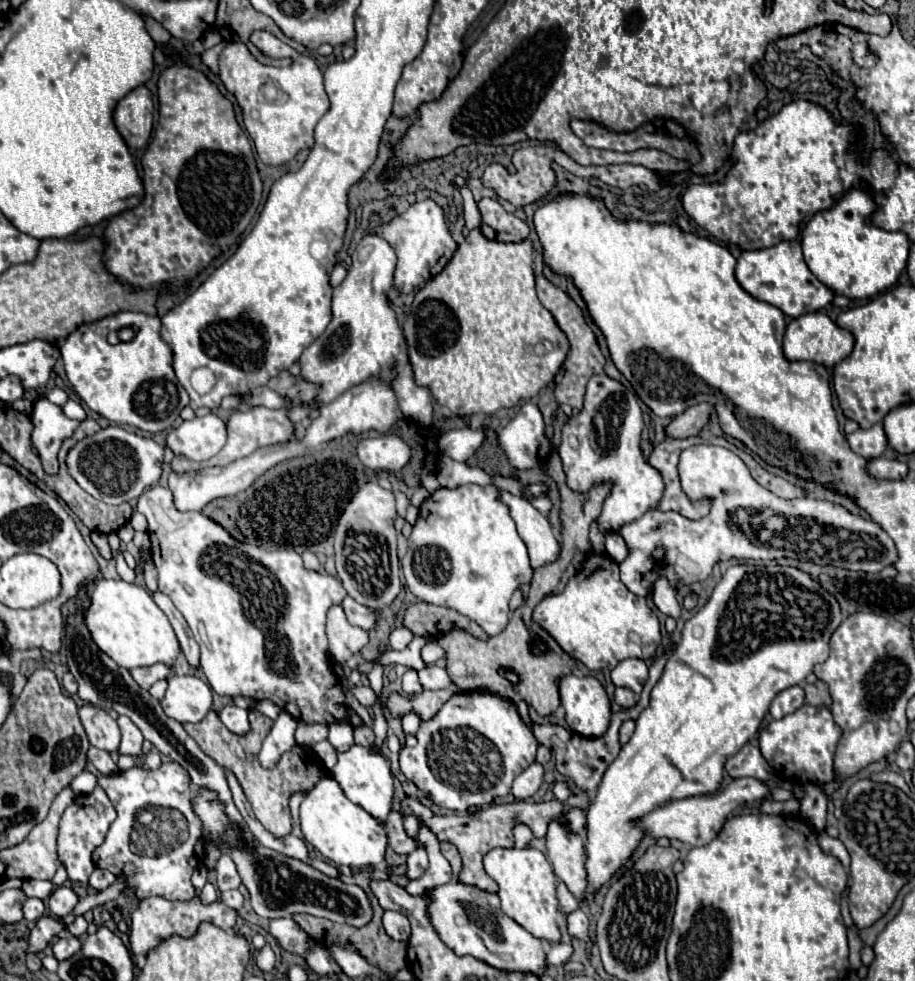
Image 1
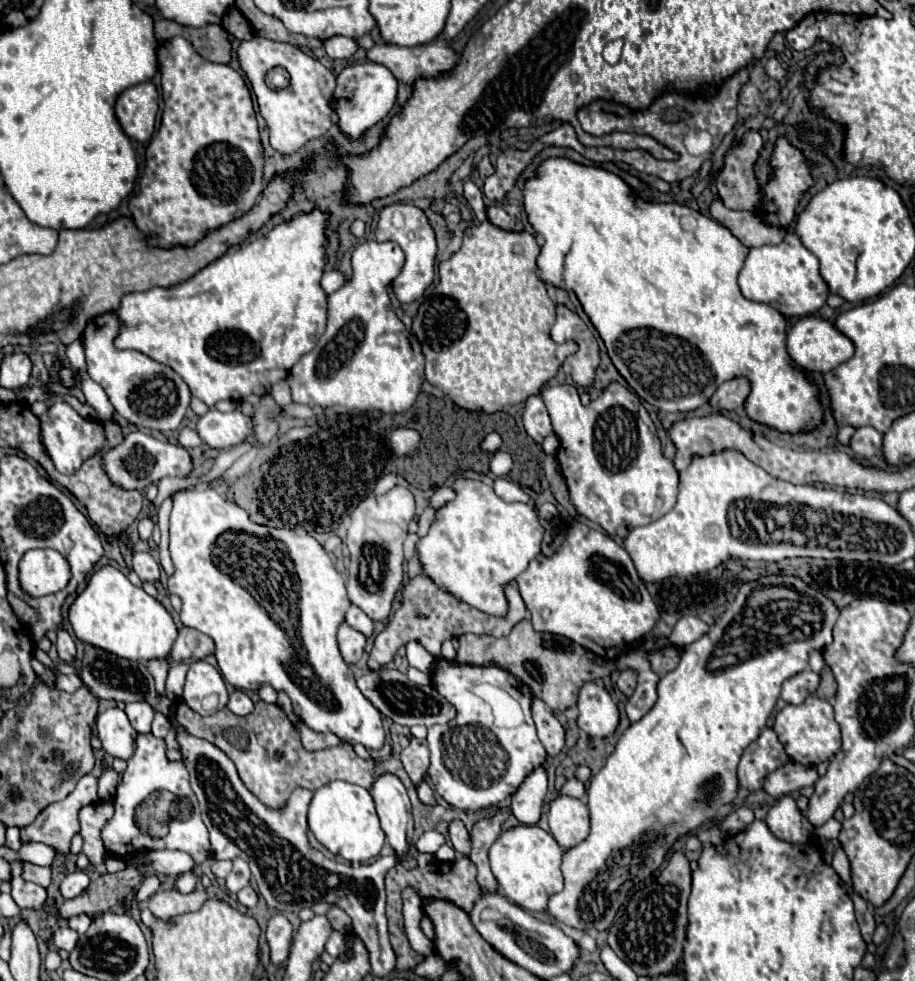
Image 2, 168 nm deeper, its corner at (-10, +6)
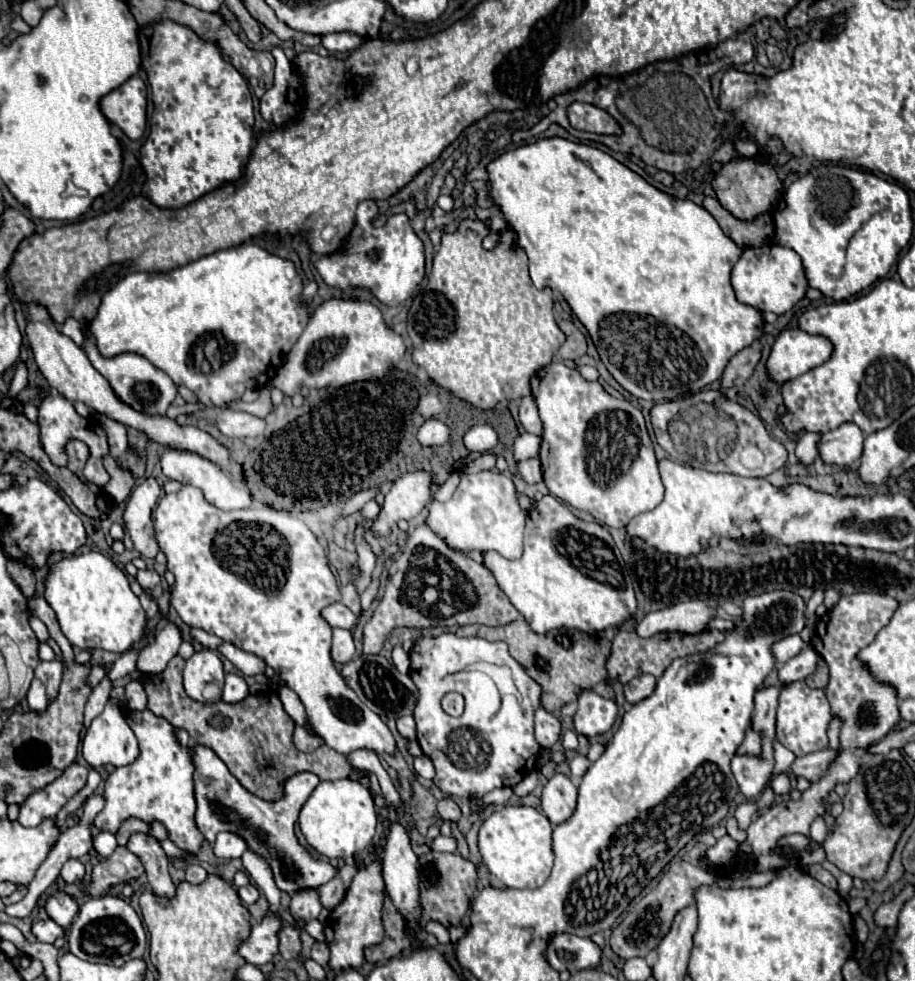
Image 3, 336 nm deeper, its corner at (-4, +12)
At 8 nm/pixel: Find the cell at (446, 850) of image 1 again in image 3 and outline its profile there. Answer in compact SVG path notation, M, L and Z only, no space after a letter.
M444 798L444 800L438 802L438 814L446 822L458 822L462 818L462 812L460 812L458 804L452 798Z

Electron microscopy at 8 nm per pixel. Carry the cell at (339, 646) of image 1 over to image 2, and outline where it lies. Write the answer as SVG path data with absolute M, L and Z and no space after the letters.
M342 624L338 630L338 646L342 652L342 658L348 664L356 664L362 654L364 654L364 644L366 644L366 636L360 634L358 630L350 628L348 624Z

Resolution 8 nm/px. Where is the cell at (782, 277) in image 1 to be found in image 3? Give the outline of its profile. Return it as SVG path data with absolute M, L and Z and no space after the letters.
M772 242L762 248L746 248L742 252L740 260L732 268L732 288L736 298L744 304L750 304L762 312L786 314L806 296L808 280L804 276L802 258L792 248Z

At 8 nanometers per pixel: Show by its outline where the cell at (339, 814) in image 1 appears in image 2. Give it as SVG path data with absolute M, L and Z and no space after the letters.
M334 780L314 792L308 810L308 826L316 840L332 854L342 856L348 862L368 862L380 854L384 846L384 830L376 814L376 806L366 788L350 782Z

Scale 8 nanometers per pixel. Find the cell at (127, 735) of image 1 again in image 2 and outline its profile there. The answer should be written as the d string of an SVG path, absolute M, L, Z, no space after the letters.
M130 702L126 704L126 714L134 726L136 732L150 732L150 724L154 718L154 710L152 706L148 706L148 702Z

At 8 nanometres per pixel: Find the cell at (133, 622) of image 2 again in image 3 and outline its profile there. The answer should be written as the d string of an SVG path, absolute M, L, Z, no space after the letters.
M100 552L74 554L52 566L46 580L46 602L56 612L64 636L80 650L100 648L122 654L148 636L148 616L130 590L126 574Z

